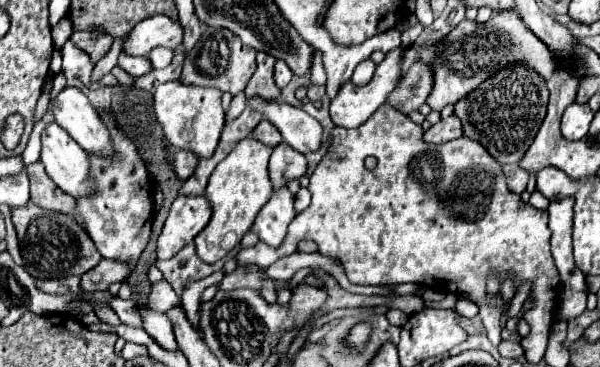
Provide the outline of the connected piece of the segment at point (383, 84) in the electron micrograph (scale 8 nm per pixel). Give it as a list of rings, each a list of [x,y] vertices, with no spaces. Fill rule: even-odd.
[[[399,46],[399,48],[391,50],[391,52],[387,52],[387,54],[385,54],[385,60],[377,66],[373,80],[371,80],[365,88],[359,88],[359,86],[355,86],[353,82],[347,82],[347,84],[341,86],[339,94],[331,100],[335,126],[357,128],[357,126],[361,126],[361,124],[387,100],[387,96],[389,96],[389,94],[395,90],[395,86],[399,84],[401,68],[403,68],[403,54],[405,54],[405,48],[403,48],[403,46]]]

